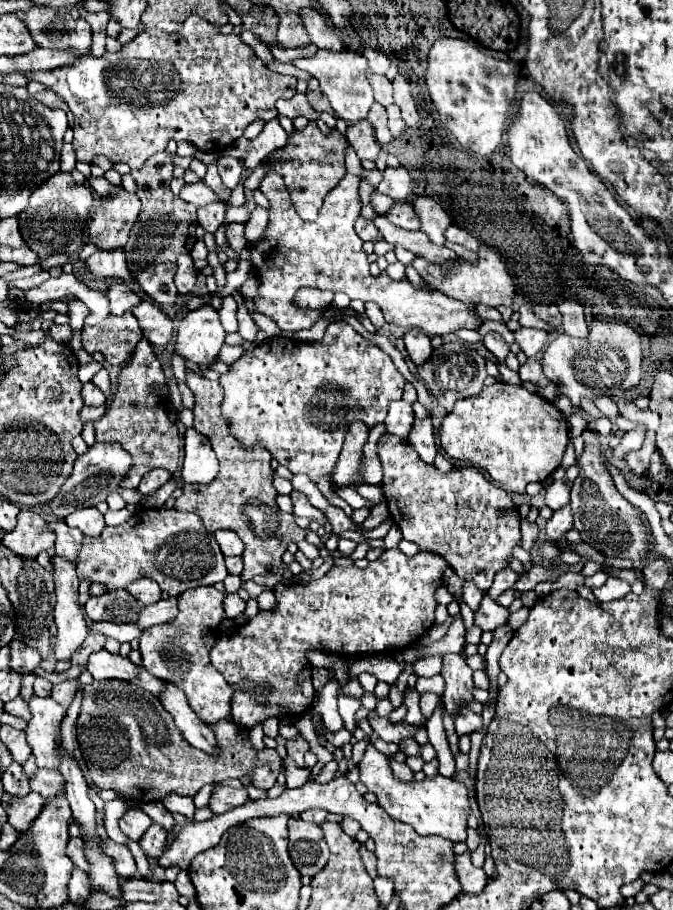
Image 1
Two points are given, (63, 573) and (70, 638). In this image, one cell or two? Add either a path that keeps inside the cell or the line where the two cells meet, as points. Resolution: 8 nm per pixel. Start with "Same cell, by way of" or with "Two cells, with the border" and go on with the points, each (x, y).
Same cell, by way of (67, 635)

